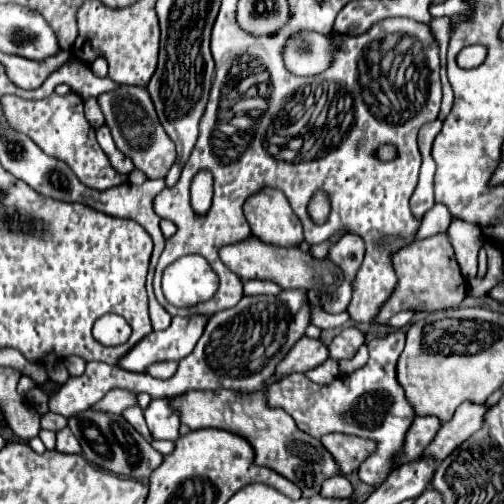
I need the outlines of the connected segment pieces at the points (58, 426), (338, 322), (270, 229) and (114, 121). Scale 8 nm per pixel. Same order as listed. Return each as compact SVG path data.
M47 412L45 416L41 416L41 428L43 430L51 430L51 432L59 432L67 426L67 418L59 416L59 414L53 414L53 412Z
M311 304L311 324L317 326L319 330L329 330L329 328L339 328L345 326L349 322L349 314L341 312L341 314L329 314L325 312L321 306Z
M263 188L243 204L245 218L251 226L251 234L273 246L299 246L303 240L303 228L291 204L277 188Z
M121 86L119 90L113 90L113 94L99 96L97 102L101 112L105 114L105 124L111 130L115 146L125 156L129 156L135 168L145 172L149 180L165 178L171 164L175 162L175 144L159 124L149 94L139 86Z

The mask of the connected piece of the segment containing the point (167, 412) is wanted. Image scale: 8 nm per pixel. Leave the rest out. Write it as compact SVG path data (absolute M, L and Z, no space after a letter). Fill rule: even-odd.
M165 396L163 400L151 400L145 410L147 426L157 440L175 440L179 436L181 418L179 412L173 410L171 400L171 396Z

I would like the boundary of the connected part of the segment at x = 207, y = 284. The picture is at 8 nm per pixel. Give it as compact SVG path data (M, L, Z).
M183 256L163 272L165 298L179 308L209 300L217 286L217 274L201 256Z

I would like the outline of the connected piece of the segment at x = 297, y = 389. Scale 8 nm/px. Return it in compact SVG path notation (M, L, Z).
M391 332L383 338L373 338L371 342L367 342L369 362L361 370L349 376L339 376L325 386L315 384L305 374L291 374L269 388L269 406L279 406L289 412L299 430L307 432L315 440L321 440L321 436L331 432L373 440L377 448L359 466L359 478L365 484L377 488L391 472L391 460L401 450L405 434L415 418L415 412L395 378L397 358L403 352L403 346L403 332Z

